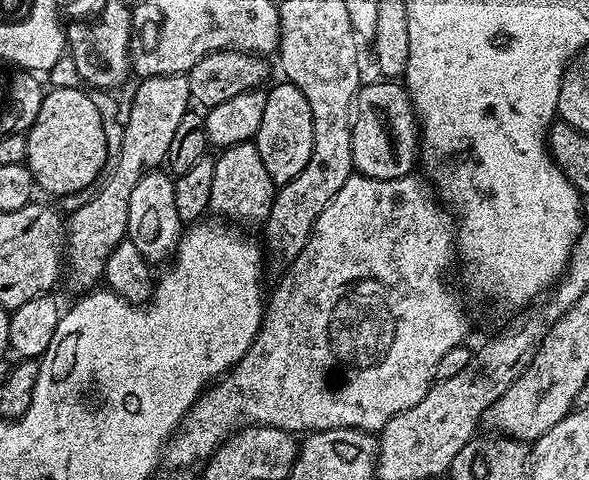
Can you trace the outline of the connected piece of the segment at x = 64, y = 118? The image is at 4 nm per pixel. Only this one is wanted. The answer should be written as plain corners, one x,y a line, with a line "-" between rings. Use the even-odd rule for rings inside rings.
76,86
49,89
42,100
38,120
26,132
26,165
32,173
32,181
39,189
41,186
46,193
55,196
78,192
79,189
88,190
91,182
105,173
110,162
105,117
95,108
89,91

